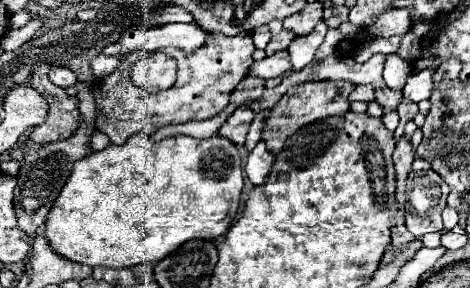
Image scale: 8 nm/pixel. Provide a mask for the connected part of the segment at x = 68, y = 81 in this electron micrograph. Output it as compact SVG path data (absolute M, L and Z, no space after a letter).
M52 67L48 77L50 77L50 81L54 85L58 85L62 89L68 89L68 87L72 87L76 83L76 75L70 69L66 69L66 67Z

